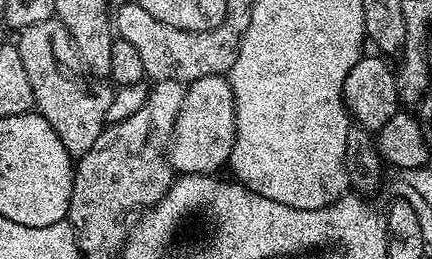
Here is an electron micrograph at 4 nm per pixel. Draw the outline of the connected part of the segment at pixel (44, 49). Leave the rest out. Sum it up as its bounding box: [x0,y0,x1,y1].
[16,18,115,157]

